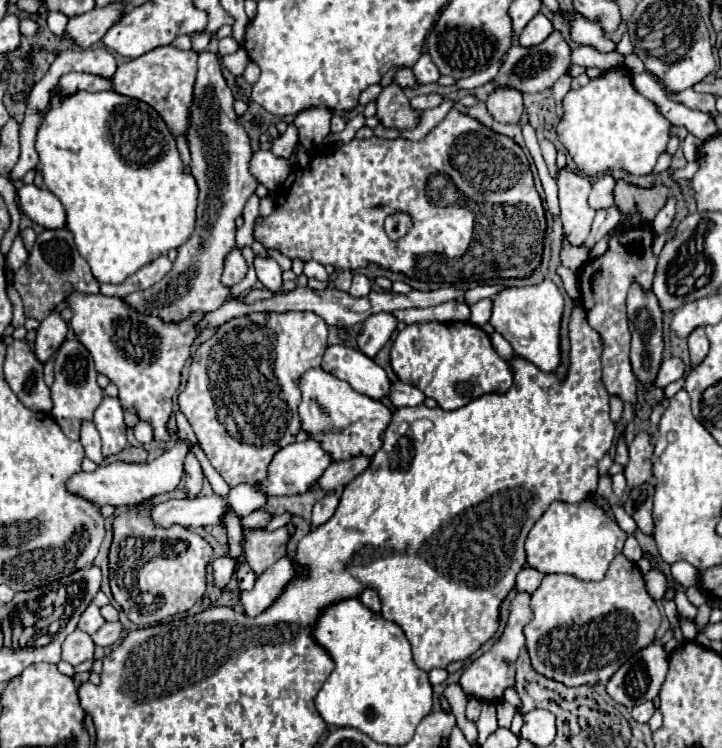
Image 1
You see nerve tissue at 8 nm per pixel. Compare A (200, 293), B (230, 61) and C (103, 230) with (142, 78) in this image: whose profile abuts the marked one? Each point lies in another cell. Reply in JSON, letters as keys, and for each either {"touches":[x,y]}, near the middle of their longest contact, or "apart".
{"A":{"touches":[193,96]},"B":"apart","C":{"touches":[151,107]}}

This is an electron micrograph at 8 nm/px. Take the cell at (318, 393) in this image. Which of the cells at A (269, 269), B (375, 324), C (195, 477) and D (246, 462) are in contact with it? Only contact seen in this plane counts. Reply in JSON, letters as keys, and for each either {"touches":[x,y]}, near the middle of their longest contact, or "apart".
{"A":"apart","B":"apart","C":"apart","D":{"touches":[300,393]}}

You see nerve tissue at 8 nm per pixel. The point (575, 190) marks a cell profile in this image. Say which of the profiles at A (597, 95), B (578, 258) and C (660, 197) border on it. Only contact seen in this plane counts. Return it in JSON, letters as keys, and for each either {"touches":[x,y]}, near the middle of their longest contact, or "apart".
{"A":{"touches":[585,174]},"B":{"touches":[569,240]},"C":"apart"}

